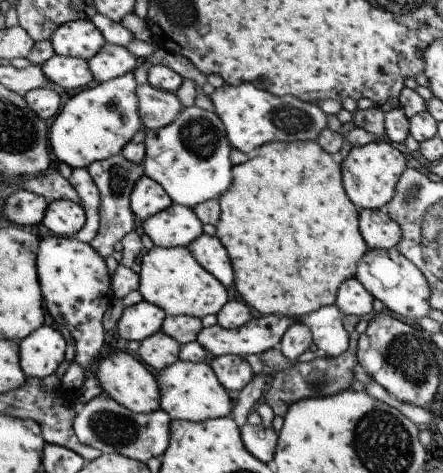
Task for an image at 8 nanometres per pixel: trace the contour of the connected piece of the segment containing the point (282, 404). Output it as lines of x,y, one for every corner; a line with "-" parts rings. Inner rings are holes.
357,332
347,333
348,347
336,357
313,358
307,362
294,361
293,364
279,372
272,372
272,380
265,391
264,401
272,409
273,415
283,418
288,411
289,406
306,398
315,398
316,396
331,396
350,389
350,383
354,379
354,366
357,364
356,348
359,334

